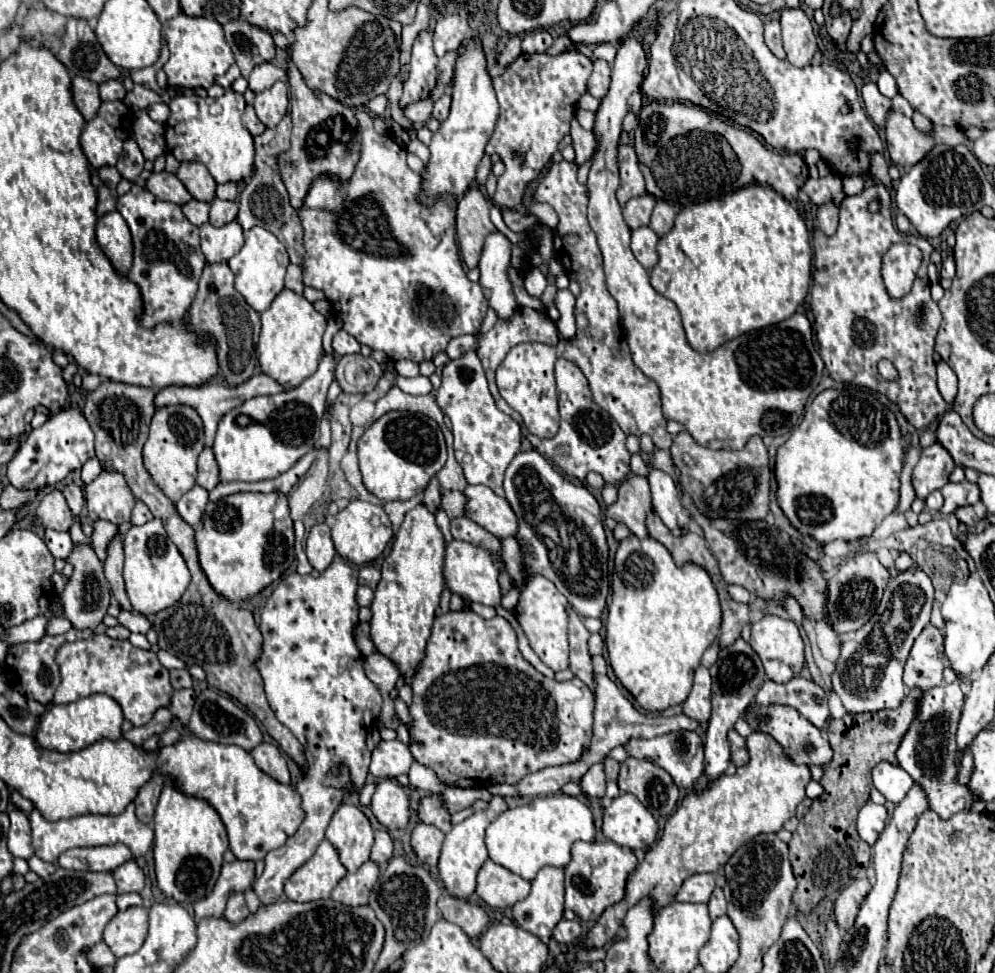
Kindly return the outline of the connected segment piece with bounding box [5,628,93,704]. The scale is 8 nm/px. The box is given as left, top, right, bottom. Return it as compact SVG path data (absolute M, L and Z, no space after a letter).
M69 630L61 636L43 636L39 642L27 642L27 644L17 644L17 646L11 646L9 652L7 652L7 660L5 660L5 666L15 674L19 676L17 684L21 688L21 692L25 696L31 696L35 698L37 702L41 704L49 704L53 700L53 692L57 690L61 678L59 678L59 670L57 670L57 664L53 662L53 654L57 652L57 646L65 644L65 642L73 642L73 640L83 640L83 638L91 638L93 632L91 630Z

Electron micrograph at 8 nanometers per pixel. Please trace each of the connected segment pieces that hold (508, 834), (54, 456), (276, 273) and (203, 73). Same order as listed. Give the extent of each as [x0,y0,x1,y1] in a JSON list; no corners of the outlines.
[[485,792,595,880],[7,410,93,490],[229,226,289,312],[163,14,235,88]]

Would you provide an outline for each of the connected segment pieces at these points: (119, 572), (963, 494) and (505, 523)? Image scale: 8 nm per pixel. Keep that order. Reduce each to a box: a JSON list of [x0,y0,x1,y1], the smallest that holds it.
[[105,522,131,610],[941,480,979,514],[465,486,517,538]]

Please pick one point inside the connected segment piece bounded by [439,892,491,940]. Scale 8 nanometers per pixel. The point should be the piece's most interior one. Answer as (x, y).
(473, 920)

